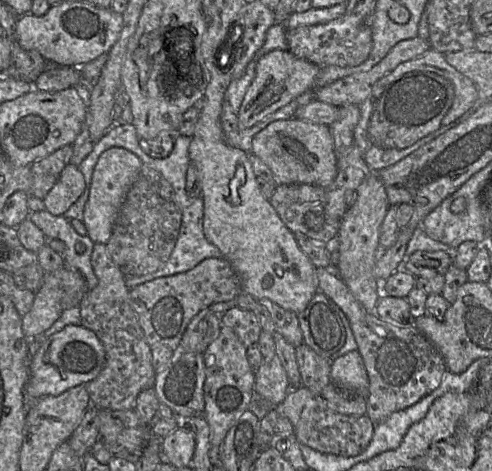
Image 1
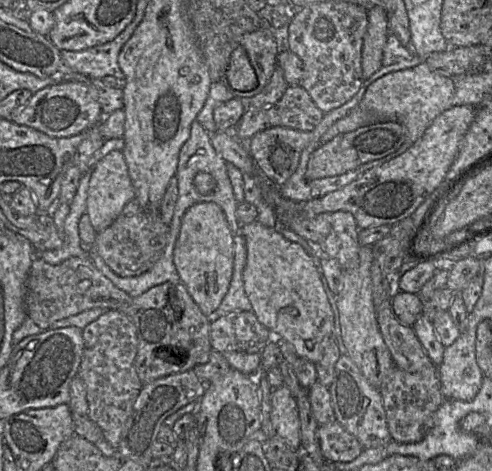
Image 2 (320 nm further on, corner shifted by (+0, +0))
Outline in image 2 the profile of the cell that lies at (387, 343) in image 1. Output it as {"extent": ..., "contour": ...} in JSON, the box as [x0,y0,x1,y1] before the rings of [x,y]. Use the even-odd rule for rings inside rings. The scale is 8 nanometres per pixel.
{"extent":[379,365,444,444],"contour":[[[433,365],[416,373],[396,367],[379,387],[392,440],[402,444],[423,440],[433,425],[433,414],[444,401],[438,366]]]}

